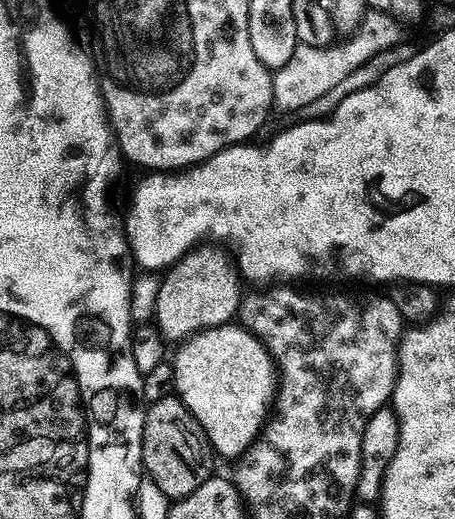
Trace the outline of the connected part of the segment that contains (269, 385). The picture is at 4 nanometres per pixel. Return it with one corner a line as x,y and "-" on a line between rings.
240,324
213,326
209,330
199,330
190,334
180,343
177,355
172,355
174,380
173,390
181,403
189,409
191,416
199,420
203,432
209,437
214,451
225,458
240,456
261,433
271,410
275,396
275,367
265,346
250,330

